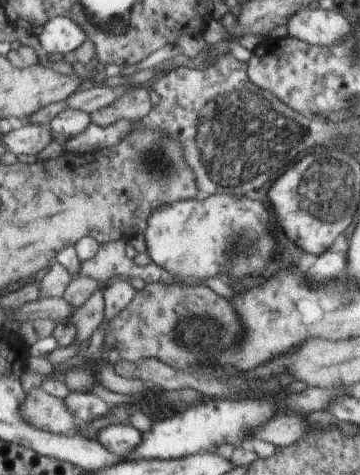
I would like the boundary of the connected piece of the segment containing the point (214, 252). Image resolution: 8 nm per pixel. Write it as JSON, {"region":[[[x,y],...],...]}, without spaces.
{"region":[[[215,193],[204,199],[185,199],[154,210],[144,232],[146,250],[157,266],[180,278],[217,277],[230,271],[243,276],[258,271],[258,268],[263,270],[269,254],[274,252],[273,246],[277,246],[269,231],[269,224],[269,214],[262,203],[245,195]]]}

